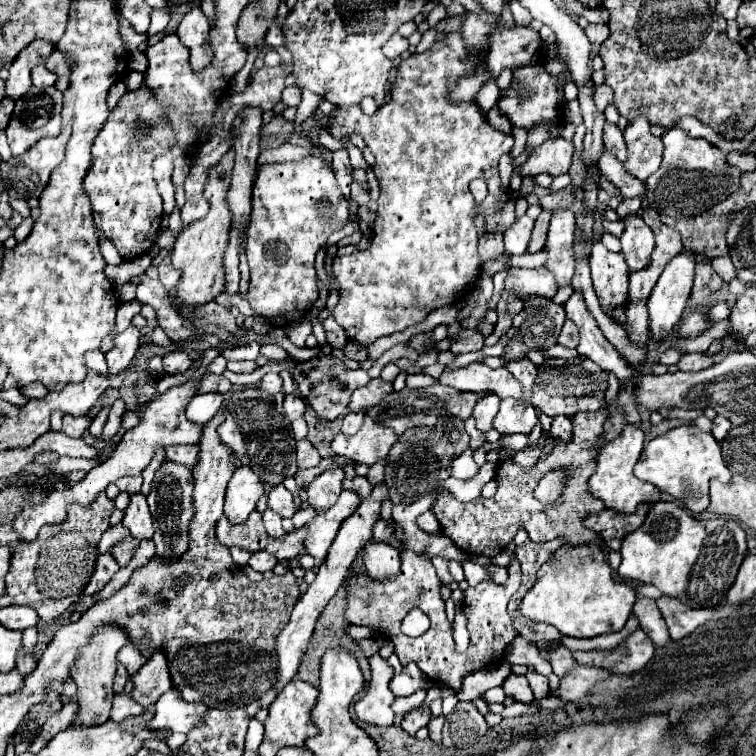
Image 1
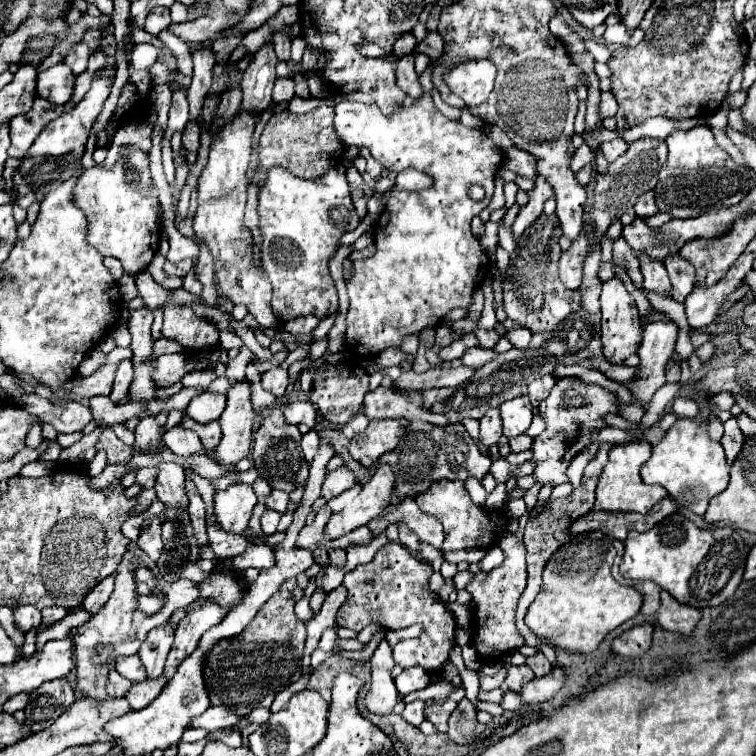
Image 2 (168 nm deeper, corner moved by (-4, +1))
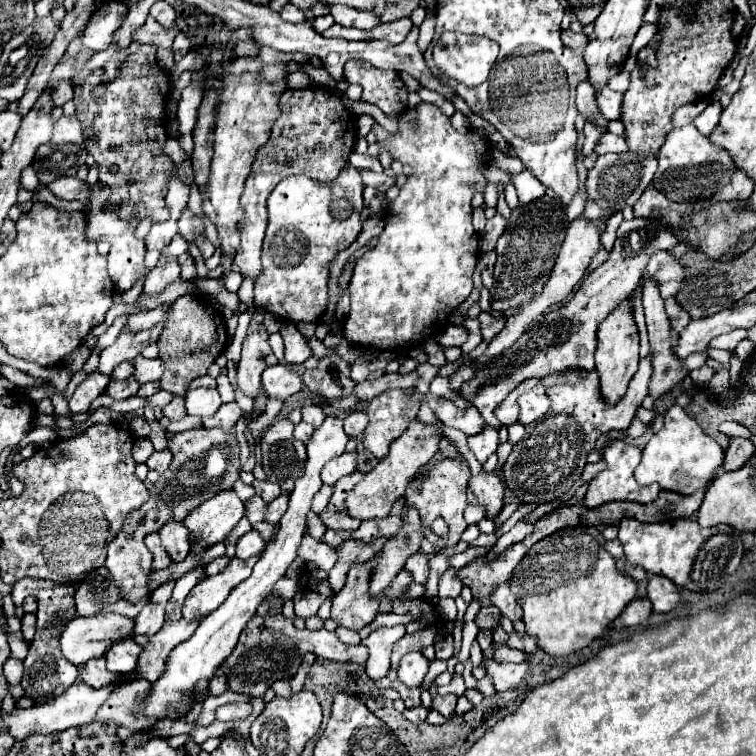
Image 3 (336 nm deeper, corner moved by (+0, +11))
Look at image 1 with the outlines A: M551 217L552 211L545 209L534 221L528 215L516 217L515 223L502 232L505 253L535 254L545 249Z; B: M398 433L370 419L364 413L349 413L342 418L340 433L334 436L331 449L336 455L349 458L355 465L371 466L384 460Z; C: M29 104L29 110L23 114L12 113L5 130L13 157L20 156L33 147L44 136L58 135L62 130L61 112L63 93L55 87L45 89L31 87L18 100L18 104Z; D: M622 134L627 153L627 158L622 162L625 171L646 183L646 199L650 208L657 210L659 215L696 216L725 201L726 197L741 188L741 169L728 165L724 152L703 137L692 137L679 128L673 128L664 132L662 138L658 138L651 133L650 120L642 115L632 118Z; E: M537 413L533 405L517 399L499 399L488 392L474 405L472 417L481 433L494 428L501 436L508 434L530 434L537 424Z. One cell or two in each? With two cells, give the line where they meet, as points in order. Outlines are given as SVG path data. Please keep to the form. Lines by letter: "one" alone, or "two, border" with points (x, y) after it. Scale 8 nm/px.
A: two, border (534, 221), (526, 248), (527, 252)
B: two, border (364, 415), (360, 427), (354, 433), (340, 433)
C: one
D: two, border (662, 138), (663, 151), (661, 161), (646, 182)
E: two, border (500, 399), (499, 409), (492, 419), (493, 427)

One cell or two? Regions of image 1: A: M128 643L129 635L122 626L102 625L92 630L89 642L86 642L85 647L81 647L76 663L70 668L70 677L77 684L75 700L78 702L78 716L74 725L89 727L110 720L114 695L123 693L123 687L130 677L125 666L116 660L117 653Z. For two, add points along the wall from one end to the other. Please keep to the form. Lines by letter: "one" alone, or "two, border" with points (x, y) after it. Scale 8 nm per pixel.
A: two, border (118, 663), (111, 685), (115, 693)

